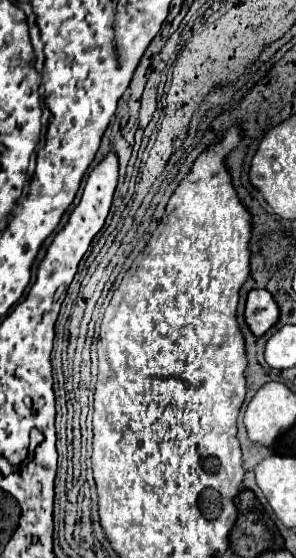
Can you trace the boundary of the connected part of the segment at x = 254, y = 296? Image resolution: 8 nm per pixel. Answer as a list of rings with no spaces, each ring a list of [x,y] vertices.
[[[254,289],[248,293],[244,321],[256,337],[262,337],[278,321],[278,317],[280,317],[278,305],[274,303],[274,299],[268,291]]]

